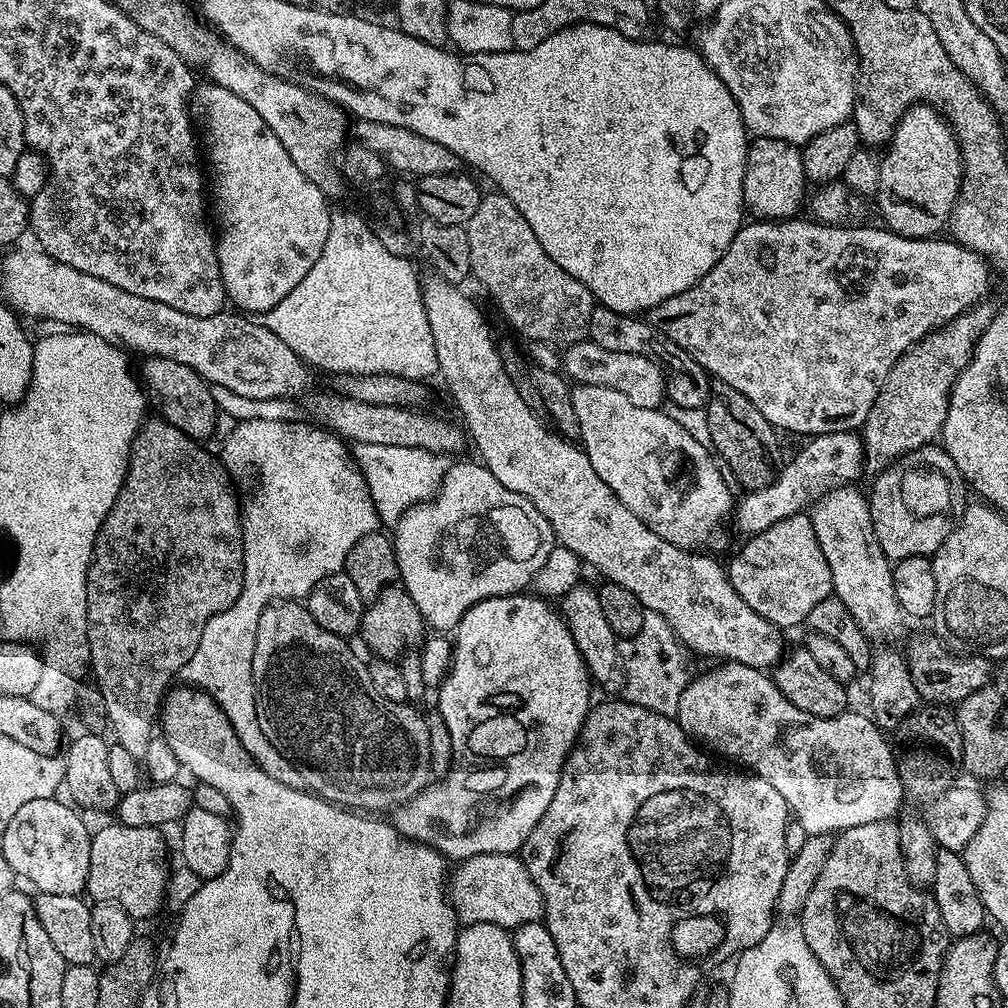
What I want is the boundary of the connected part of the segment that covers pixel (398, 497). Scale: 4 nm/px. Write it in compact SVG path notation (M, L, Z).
M357 444L354 455L360 473L366 478L370 498L374 498L374 510L378 510L378 518L384 526L395 526L406 510L432 499L450 467L449 457L414 446Z

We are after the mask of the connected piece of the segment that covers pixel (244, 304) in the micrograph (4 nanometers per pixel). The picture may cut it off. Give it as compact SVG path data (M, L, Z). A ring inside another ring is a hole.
M204 82L204 85L197 87L193 91L190 101L190 115L204 132L208 132L202 136L202 144L208 147L208 160L206 156L206 164L212 167L212 176L210 172L210 200L216 203L216 212L214 208L214 224L218 229L218 239L216 242L216 253L218 254L218 266L222 270L222 282L224 283L224 295L229 301L232 300L237 309L244 314L262 314L266 310L270 310L274 306L278 306L278 302L282 302L282 298L286 298L286 294L290 294L290 290L294 290L294 286L298 286L298 282L302 282L302 278L310 272L310 266L314 266L322 252L322 246L326 244L326 234L330 234L330 218L332 212L328 208L328 200L324 197L325 189L319 184L315 184L310 178L306 178L306 174L302 174L302 170L298 170L298 166L294 166L294 162L290 159L290 154L286 154L286 146L282 146L282 142L278 142L278 138L274 135L274 130L270 130L270 126L266 126L266 122L262 122L262 117L258 115L258 110L254 110L254 106L250 106L250 102L242 102L242 98L238 98L238 94L230 94L230 90L226 90L222 86L211 82Z

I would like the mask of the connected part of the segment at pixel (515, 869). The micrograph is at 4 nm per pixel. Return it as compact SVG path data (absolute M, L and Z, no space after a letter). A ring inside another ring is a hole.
M478 854L469 860L459 861L451 869L450 879L446 884L446 891L451 899L452 908L456 911L456 919L461 925L490 922L494 926L502 926L509 930L521 928L535 920L540 920L544 914L544 899L534 886L534 878L526 870L523 859L516 854Z

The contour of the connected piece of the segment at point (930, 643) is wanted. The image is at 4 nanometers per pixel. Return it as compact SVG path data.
M935 634L916 636L910 640L907 641L906 661L921 701L934 706L958 706L992 679L994 664L986 656L965 655L961 658Z

